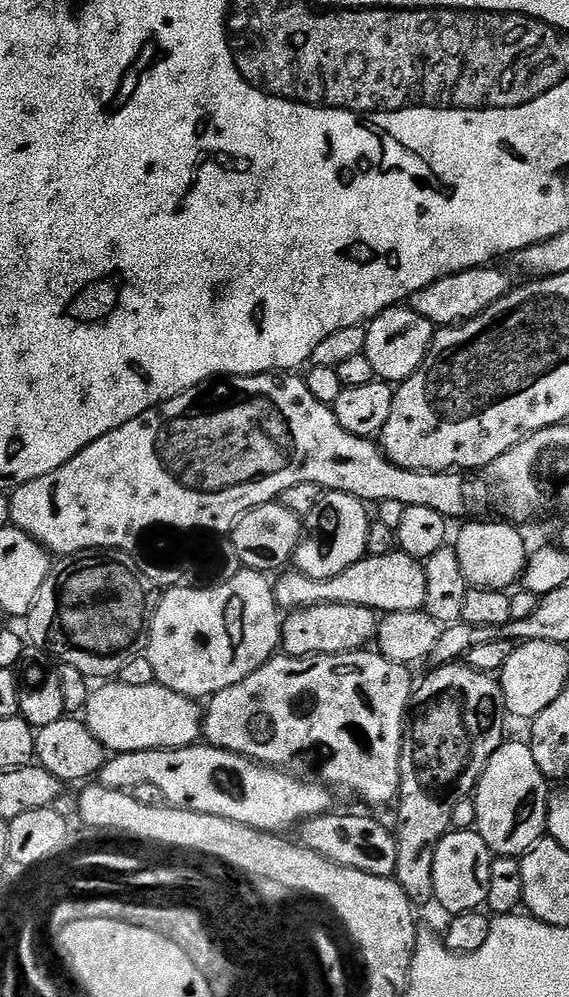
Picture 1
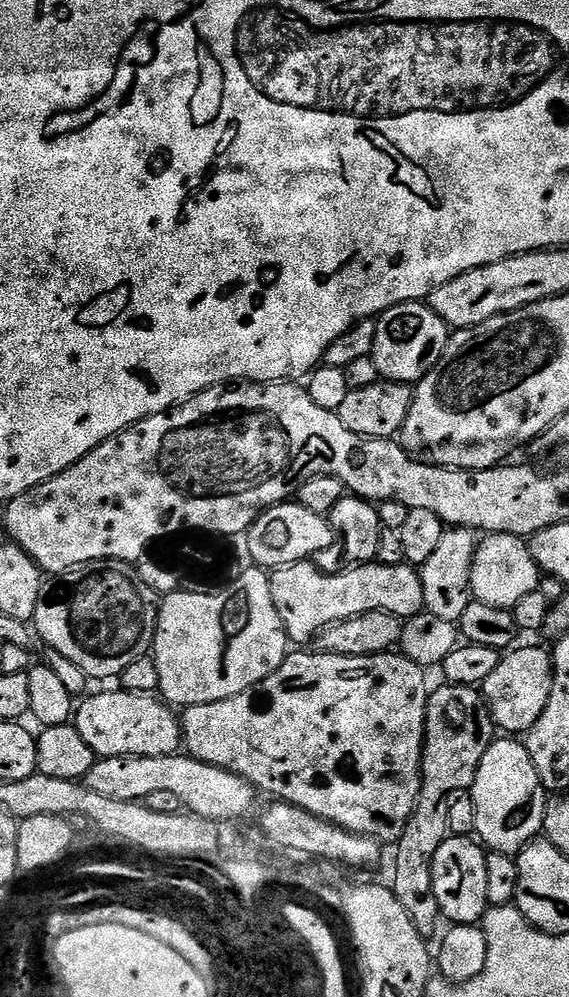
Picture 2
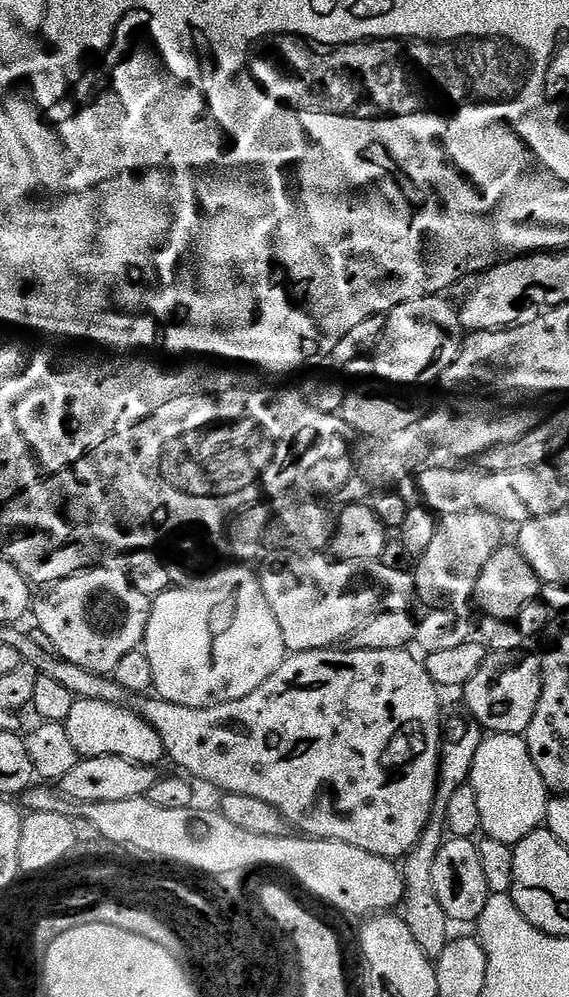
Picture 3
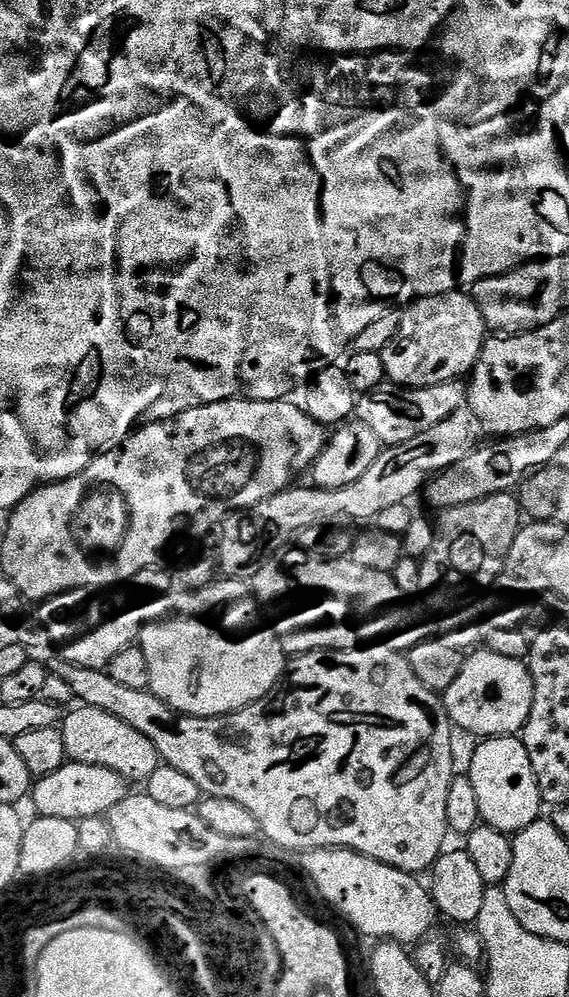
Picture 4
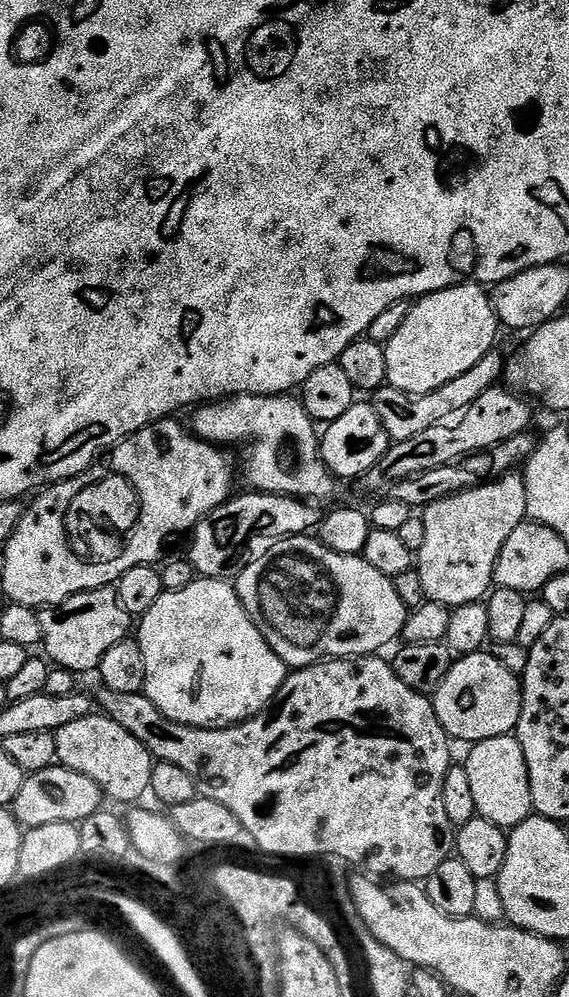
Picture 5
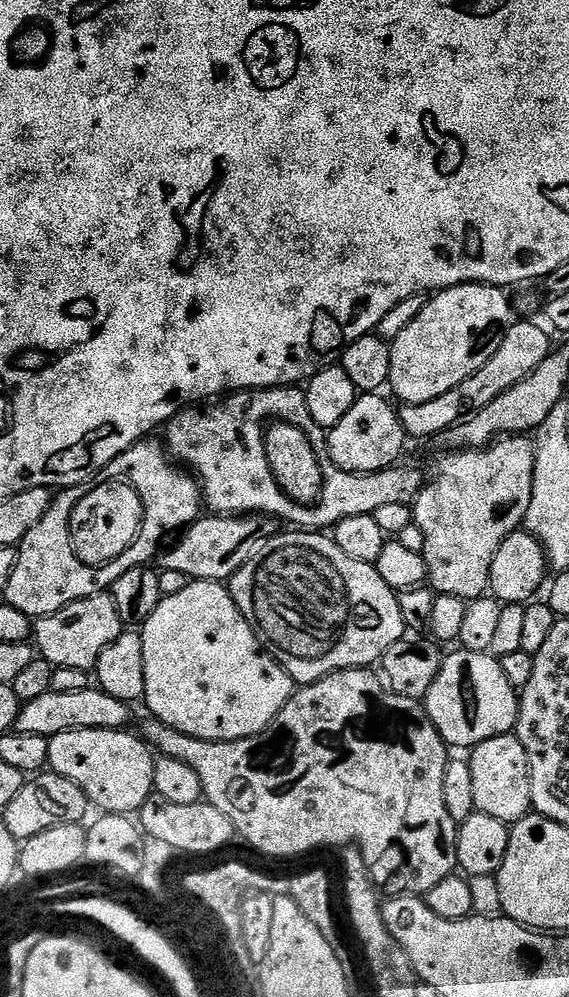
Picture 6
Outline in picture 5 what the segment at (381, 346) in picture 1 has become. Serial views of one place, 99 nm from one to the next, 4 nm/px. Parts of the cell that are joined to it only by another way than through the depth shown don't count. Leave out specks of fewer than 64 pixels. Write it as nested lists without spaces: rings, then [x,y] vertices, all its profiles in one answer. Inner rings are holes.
[[[459,284],[419,297],[409,307],[406,322],[398,326],[398,334],[394,334],[394,338],[384,345],[388,384],[411,396],[430,394],[478,366],[478,362],[482,362],[482,358],[486,358],[486,354],[497,347],[496,335],[499,332],[502,332],[502,325],[492,305],[492,297],[479,284]]]

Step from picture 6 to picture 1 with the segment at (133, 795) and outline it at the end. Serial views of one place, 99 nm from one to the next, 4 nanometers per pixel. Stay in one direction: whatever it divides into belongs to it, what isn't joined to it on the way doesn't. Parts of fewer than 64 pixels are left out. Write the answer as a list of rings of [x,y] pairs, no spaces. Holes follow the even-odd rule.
[[[104,682],[88,697],[82,719],[90,734],[112,754],[117,752],[158,752],[162,748],[191,748],[202,736],[204,712],[191,696],[183,696],[161,684],[126,686]]]

